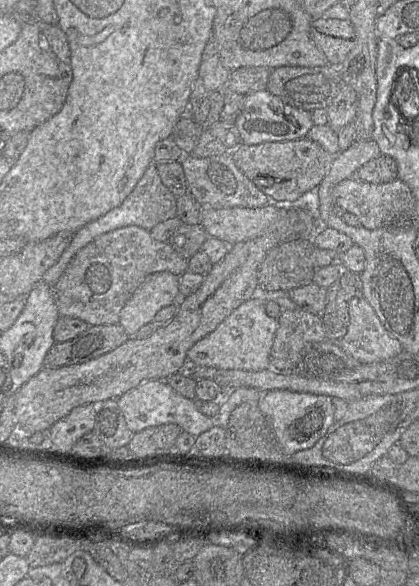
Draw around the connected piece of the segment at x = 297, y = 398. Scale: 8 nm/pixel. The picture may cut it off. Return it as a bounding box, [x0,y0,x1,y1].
[257,390,335,456]

